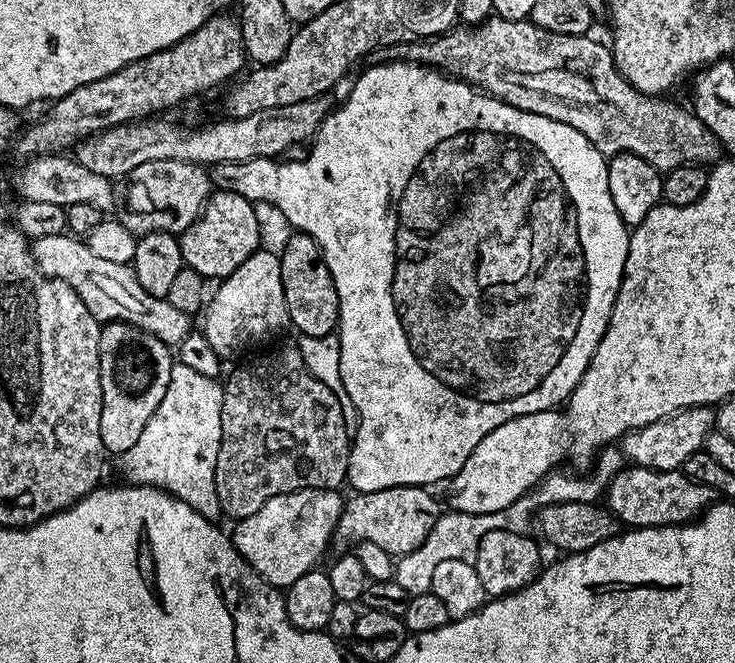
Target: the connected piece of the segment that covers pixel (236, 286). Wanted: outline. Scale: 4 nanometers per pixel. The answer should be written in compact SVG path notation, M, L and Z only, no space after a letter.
M264 251L255 252L234 274L225 276L215 285L216 293L211 293L203 309L204 337L221 358L240 356L247 348L276 336L289 323L286 298L282 290L282 270L280 258Z

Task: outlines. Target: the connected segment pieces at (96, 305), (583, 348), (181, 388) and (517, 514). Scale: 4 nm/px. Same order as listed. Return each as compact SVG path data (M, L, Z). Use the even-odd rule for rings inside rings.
M50 234L46 238L33 240L30 251L36 258L40 273L51 280L66 282L66 286L70 286L74 294L82 298L86 310L90 310L96 320L141 328L146 330L146 334L154 334L154 338L169 346L179 346L188 337L189 316L182 314L182 310L174 310L165 297L146 294L131 264L98 258L98 254L94 254L94 250L90 250L83 239L71 234Z
M379 63L355 77L351 93L343 97L341 104L344 105L337 112L336 109L329 111L314 143L307 149L305 160L247 160L231 169L232 180L218 175L214 180L217 189L231 189L253 202L273 203L282 210L295 231L314 238L322 250L340 303L338 335L342 386L360 416L348 459L347 483L353 484L356 492L407 484L433 486L439 480L447 482L462 470L466 458L474 454L474 446L478 446L490 430L498 430L502 422L563 405L578 386L582 374L586 374L594 350L598 350L598 342L602 342L608 329L616 291L624 276L630 235L610 198L608 160L581 132L562 122L517 108L472 110L474 92L465 81L423 64Z
M173 363L170 386L166 386L166 394L162 394L158 410L154 410L150 422L146 422L146 430L142 430L138 442L118 456L120 472L128 484L161 488L177 496L186 506L198 510L202 518L213 522L222 516L214 474L218 446L222 442L224 390L216 383L213 377L198 374L198 370L190 370L190 366Z
M609 446L595 457L596 476L588 476L583 480L580 476L570 476L565 470L553 470L540 480L535 488L529 491L522 498L512 503L506 510L491 512L490 514L466 514L465 512L445 511L434 522L434 530L410 554L399 557L394 564L394 579L402 590L406 590L409 596L417 596L423 592L432 591L434 582L434 569L441 562L466 562L475 564L478 558L478 542L490 530L506 530L508 532L531 533L534 528L534 515L541 508L548 507L558 502L588 503L599 501L602 493L607 489L608 483L620 472L625 471L626 457L619 447ZM600 496L600 499L598 499Z

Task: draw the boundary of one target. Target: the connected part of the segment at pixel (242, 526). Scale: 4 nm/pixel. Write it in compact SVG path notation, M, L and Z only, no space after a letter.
M307 488L290 494L278 494L262 506L262 510L254 510L246 519L235 525L236 532L231 533L232 542L242 554L244 561L273 588L287 590L302 574L313 571L320 560L320 555L333 543L336 535L336 523L344 508L344 500L339 491L330 488Z

